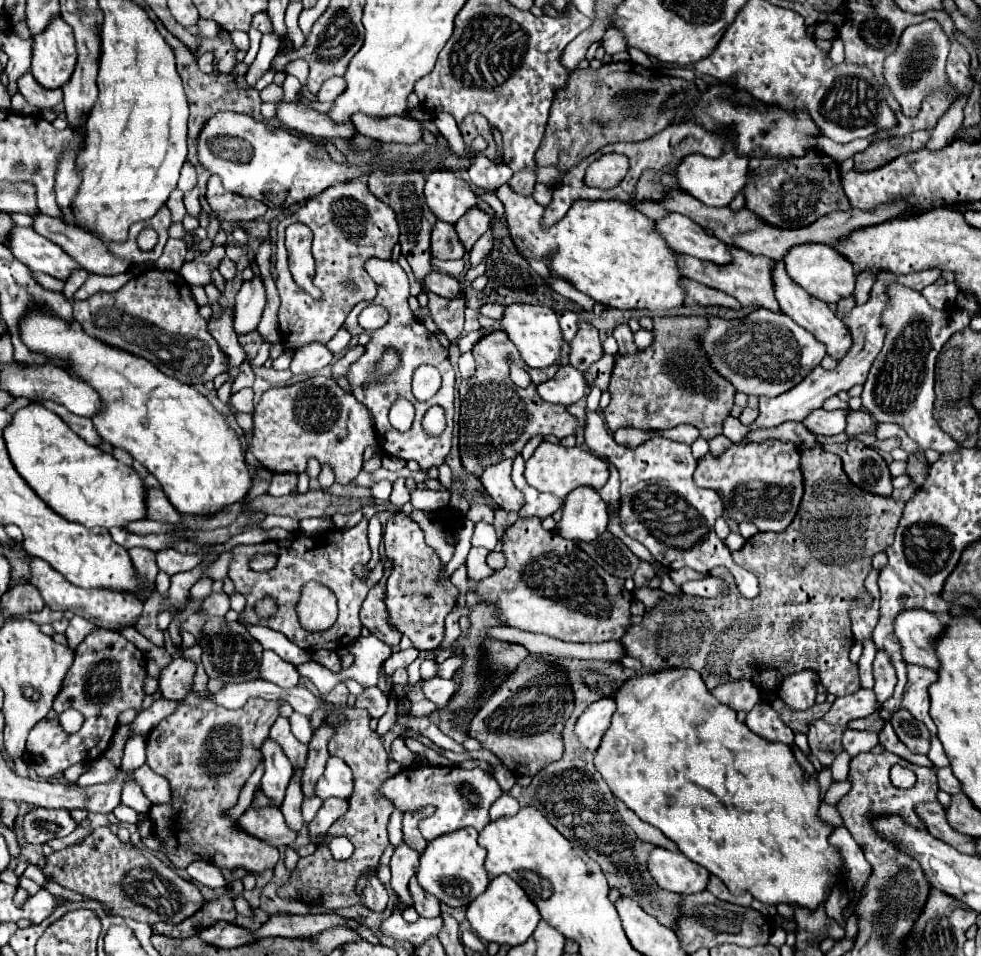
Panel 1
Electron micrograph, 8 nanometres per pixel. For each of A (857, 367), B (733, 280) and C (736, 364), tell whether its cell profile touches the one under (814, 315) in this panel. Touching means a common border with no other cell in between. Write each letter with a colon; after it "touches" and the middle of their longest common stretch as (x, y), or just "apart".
A: touches (852, 340)
B: touches (773, 287)
C: touches (806, 329)

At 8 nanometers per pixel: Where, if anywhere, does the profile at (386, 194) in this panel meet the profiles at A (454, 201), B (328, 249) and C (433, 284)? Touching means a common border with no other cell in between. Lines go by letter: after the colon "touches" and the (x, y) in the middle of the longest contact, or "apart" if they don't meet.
A: touches (425, 198)
B: touches (388, 207)
C: touches (425, 275)

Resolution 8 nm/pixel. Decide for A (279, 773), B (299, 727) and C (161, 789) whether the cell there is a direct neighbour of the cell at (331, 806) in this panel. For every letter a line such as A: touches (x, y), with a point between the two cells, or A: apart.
A: apart
B: apart
C: apart

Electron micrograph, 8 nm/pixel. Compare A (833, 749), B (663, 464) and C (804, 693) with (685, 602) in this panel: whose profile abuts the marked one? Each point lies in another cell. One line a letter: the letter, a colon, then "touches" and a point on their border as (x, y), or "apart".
A: touches (849, 694)
B: touches (745, 570)
C: touches (794, 674)

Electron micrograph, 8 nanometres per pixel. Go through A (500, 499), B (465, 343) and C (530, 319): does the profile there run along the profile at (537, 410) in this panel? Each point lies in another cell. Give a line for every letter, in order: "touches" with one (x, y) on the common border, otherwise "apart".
A: touches (494, 463)
B: touches (476, 342)
C: touches (520, 354)

